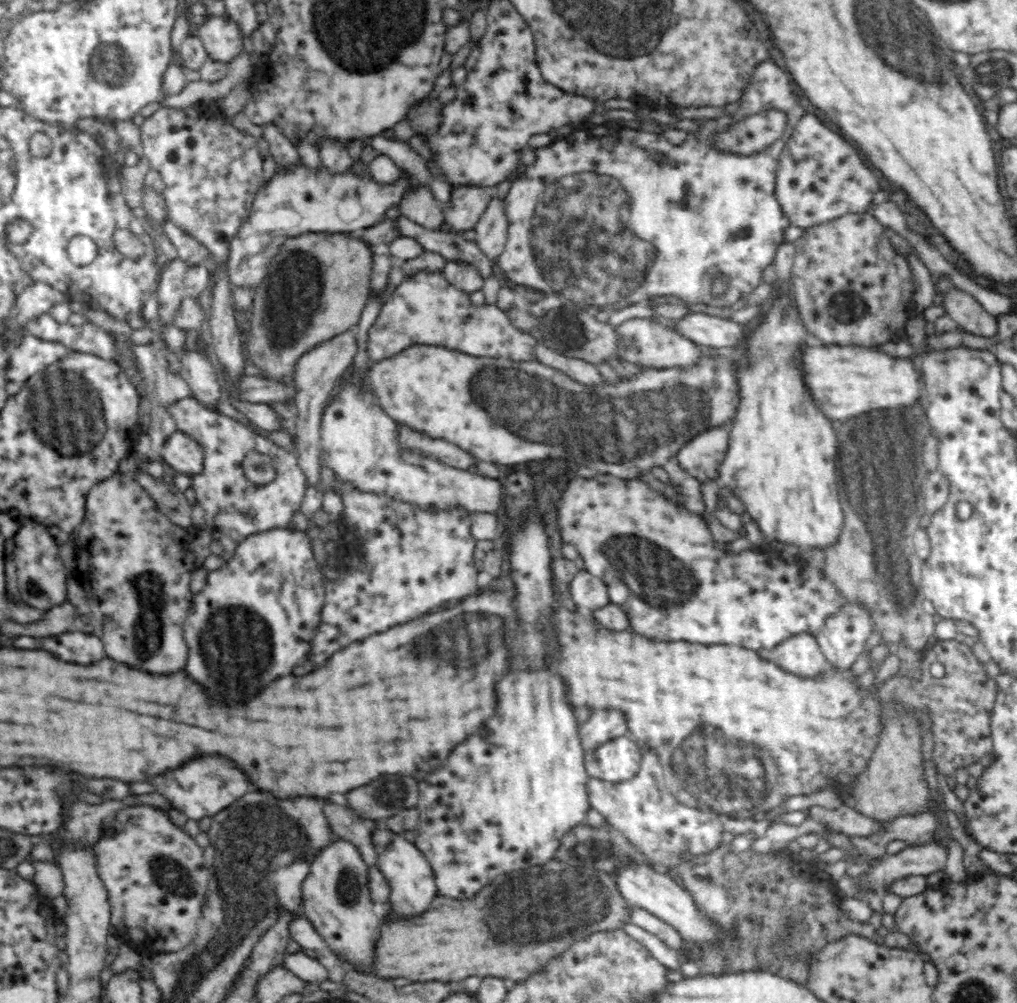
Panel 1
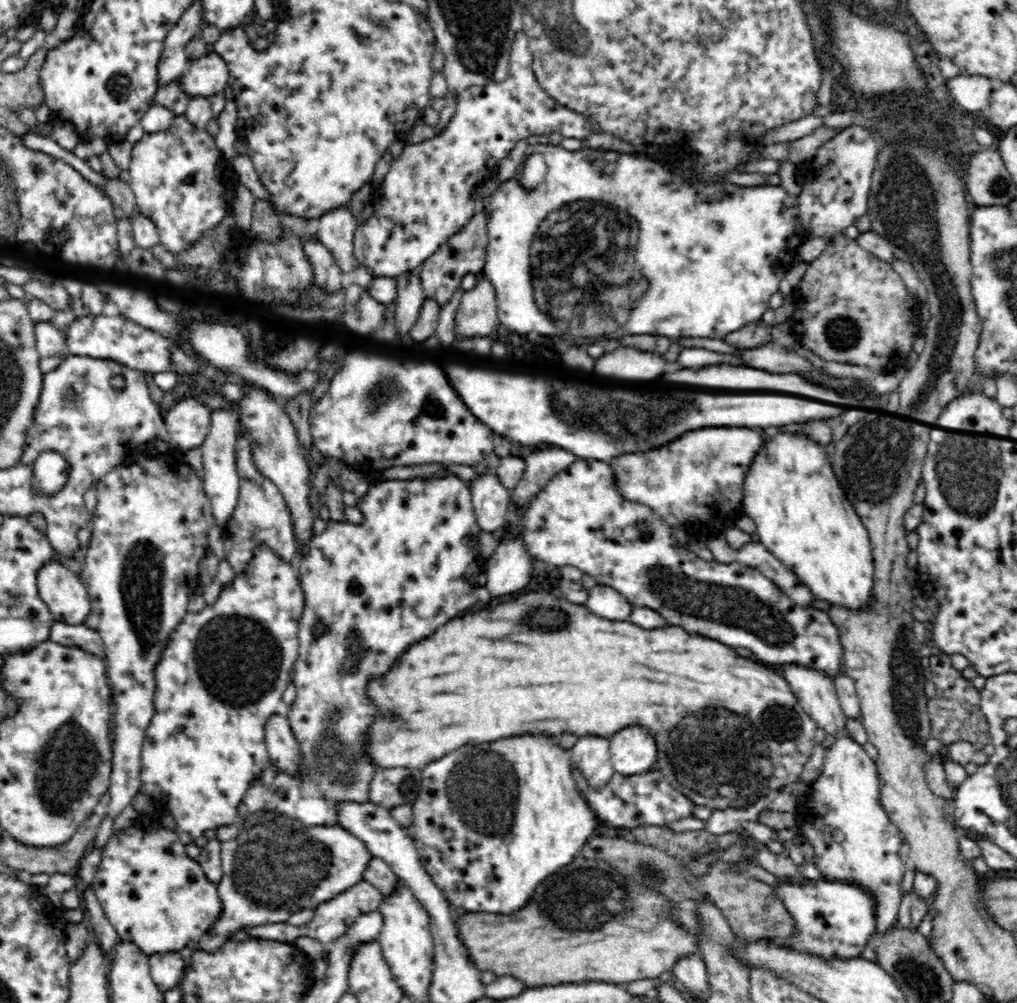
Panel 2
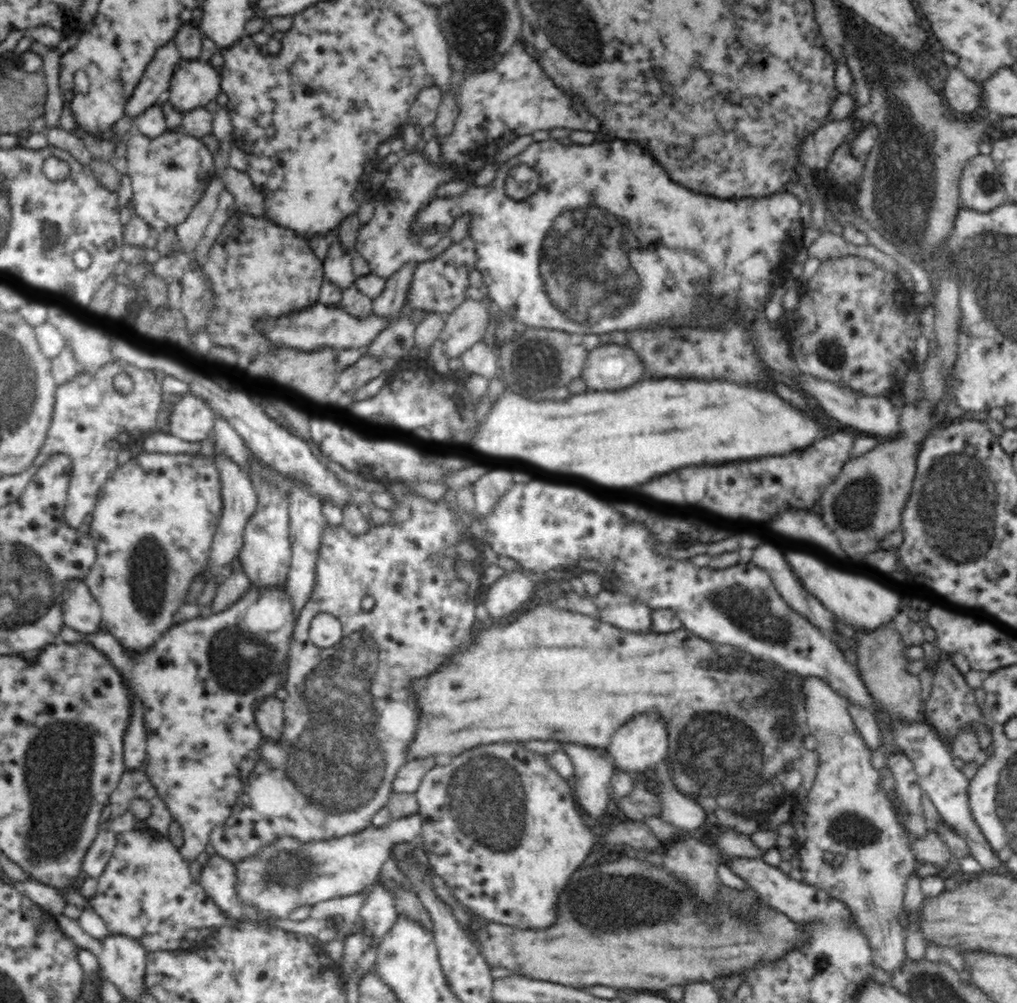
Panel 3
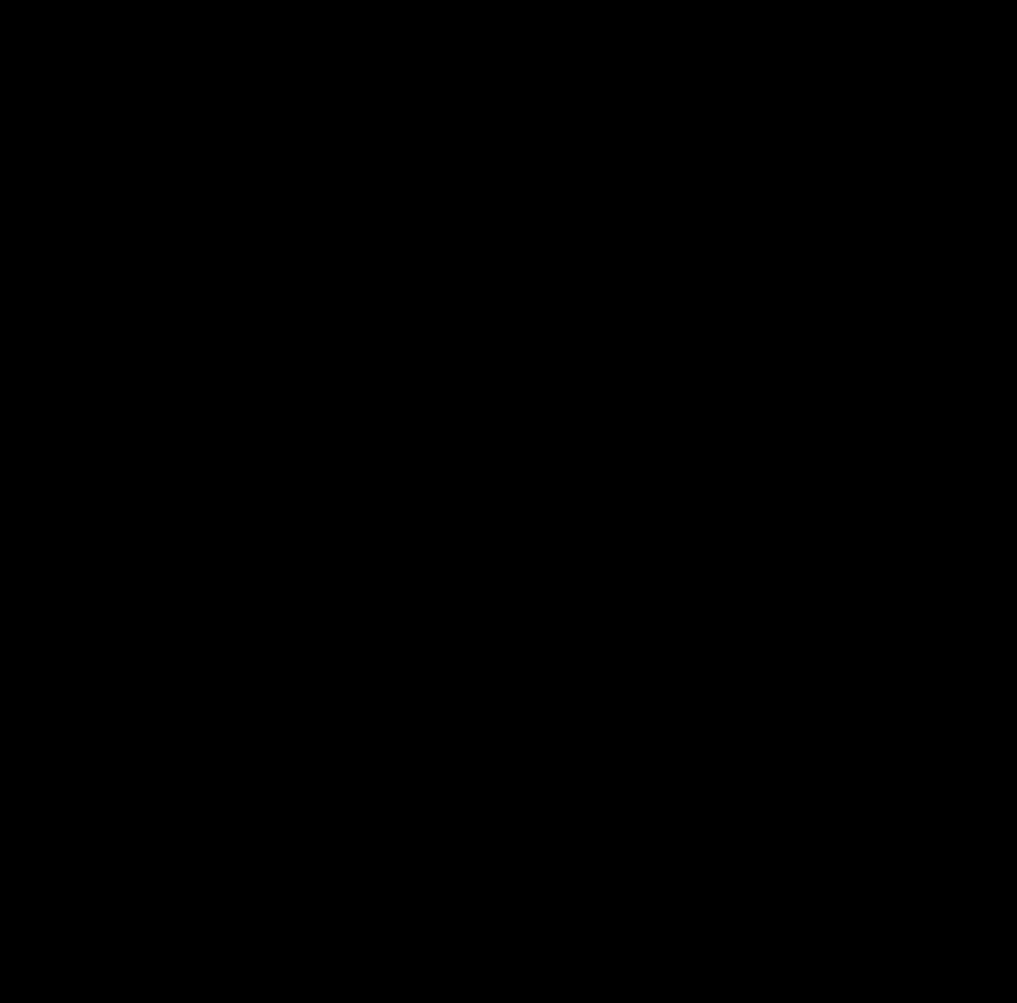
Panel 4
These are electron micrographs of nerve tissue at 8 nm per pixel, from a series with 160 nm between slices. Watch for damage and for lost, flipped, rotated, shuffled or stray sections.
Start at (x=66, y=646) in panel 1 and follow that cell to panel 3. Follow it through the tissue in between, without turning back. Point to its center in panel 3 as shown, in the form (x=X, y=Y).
(x=37, y=749)

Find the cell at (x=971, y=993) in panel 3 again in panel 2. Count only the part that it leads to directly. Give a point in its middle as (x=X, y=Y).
(x=921, y=974)

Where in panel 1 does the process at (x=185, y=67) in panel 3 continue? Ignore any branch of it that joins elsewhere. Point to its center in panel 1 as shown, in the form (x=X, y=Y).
(x=222, y=38)

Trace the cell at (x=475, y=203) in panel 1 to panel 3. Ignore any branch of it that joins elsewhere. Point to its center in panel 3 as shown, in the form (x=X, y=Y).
(x=441, y=285)

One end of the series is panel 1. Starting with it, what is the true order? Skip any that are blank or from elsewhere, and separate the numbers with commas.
1, 2, 3

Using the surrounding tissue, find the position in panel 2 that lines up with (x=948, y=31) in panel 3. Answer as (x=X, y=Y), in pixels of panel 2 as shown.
(x=948, y=33)

